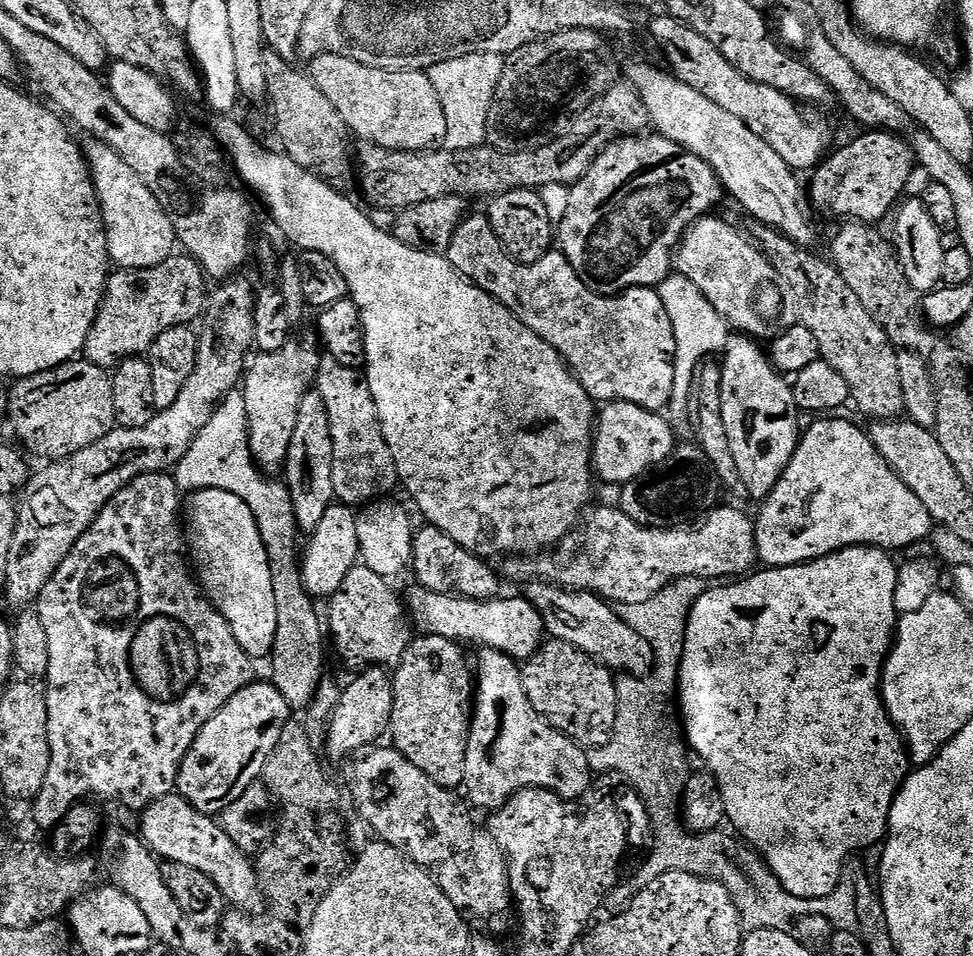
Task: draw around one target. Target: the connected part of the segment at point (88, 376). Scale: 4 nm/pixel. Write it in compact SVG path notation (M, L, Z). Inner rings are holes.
M68 360L54 370L16 380L13 385L8 393L7 419L12 420L19 443L29 453L45 456L45 461L65 460L78 454L78 450L94 446L94 442L106 438L117 427L112 377L88 360Z

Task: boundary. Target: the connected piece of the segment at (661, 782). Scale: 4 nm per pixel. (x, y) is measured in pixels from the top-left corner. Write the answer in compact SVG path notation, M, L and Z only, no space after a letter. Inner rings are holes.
M683 576L672 580L658 594L646 602L619 605L622 622L630 626L650 644L656 661L649 672L642 676L620 674L616 682L616 721L610 742L601 748L588 752L588 764L596 774L619 774L632 783L634 791L640 795L648 820L652 823L652 853L648 861L629 880L621 879L616 887L604 897L603 907L609 913L623 912L632 899L650 882L662 878L667 872L685 872L718 880L724 884L736 909L742 913L742 920L749 929L782 928L791 929L792 920L803 918L823 918L840 926L844 911L849 911L855 902L852 886L841 886L826 898L803 900L781 888L776 875L767 868L763 859L755 858L745 868L740 868L728 853L728 844L720 837L719 831L691 832L682 819L682 797L690 775L688 756L690 749L678 719L678 693L680 691L680 663L684 653L686 626L694 602L702 598L706 582L700 576ZM677 716L677 720L676 720ZM836 923L836 924L835 924Z

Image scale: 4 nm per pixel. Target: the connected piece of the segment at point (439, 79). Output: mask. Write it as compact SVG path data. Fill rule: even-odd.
M471 52L468 56L447 60L427 69L428 77L438 90L442 110L446 110L446 138L444 144L454 150L466 150L485 139L484 127L488 121L488 106L492 102L492 90L500 81L500 70L505 57L489 52ZM468 88L476 88L472 108L468 108Z

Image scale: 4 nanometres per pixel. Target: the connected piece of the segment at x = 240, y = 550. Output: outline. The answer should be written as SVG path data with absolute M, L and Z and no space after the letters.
M203 488L201 492L193 492L186 500L186 548L190 553L191 563L194 565L194 575L204 593L216 609L226 618L230 626L230 634L234 634L234 639L238 641L238 646L246 650L249 660L259 662L267 661L272 655L272 647L278 634L278 602L274 602L274 578L270 578L270 558L266 554L266 546L262 542L262 534L258 530L258 522L254 514L250 514L250 506L246 506L238 494L230 494L226 490L214 490L213 488Z

